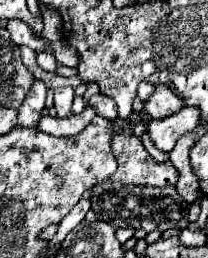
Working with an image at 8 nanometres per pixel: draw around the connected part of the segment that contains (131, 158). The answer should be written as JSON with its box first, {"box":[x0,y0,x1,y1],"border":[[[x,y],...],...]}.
{"box":[111,135,177,187],"border":[[[115,135],[111,141],[111,149],[119,163],[119,169],[115,171],[113,179],[129,185],[155,185],[155,187],[177,183],[177,169],[173,167],[173,163],[171,161],[157,163],[147,153],[139,137]]]}

